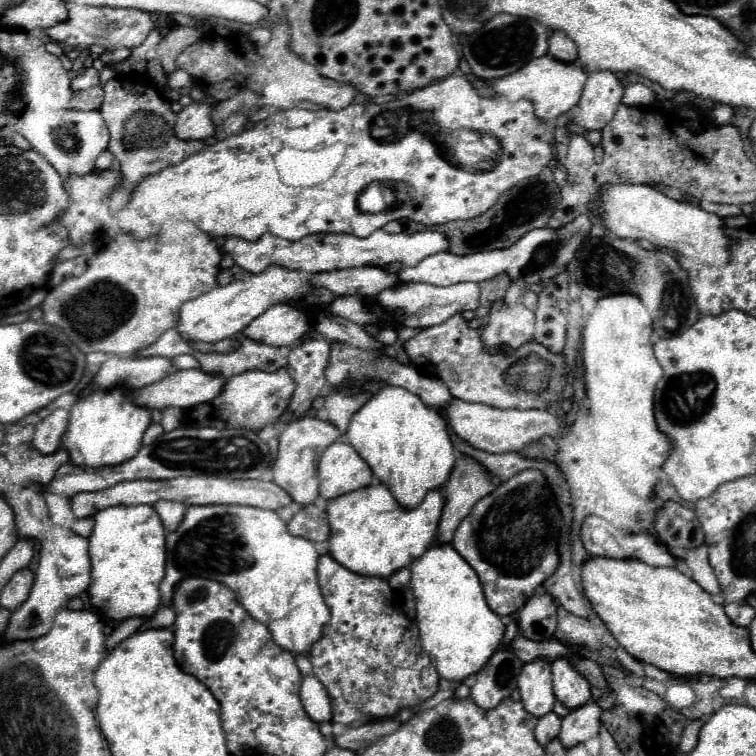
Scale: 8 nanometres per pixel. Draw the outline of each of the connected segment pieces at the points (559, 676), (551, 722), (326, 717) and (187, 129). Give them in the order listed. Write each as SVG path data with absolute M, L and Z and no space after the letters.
M556 659L552 663L552 681L554 695L570 711L590 703L590 685L588 681L568 663L568 659Z
M548 713L538 719L538 725L534 729L534 737L540 743L540 747L546 747L552 739L556 739L560 731L560 717L554 713Z
M306 675L300 687L300 701L304 705L304 711L308 717L316 723L328 723L332 721L332 707L328 701L328 693L320 681L316 681L314 675Z
M190 103L178 113L178 121L174 125L174 133L182 141L206 139L214 135L214 125L210 119L212 107L206 103Z

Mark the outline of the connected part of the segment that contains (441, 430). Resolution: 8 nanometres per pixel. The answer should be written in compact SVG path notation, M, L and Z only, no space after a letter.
M382 387L350 421L348 443L368 463L374 477L390 489L404 509L418 507L426 493L440 489L456 463L444 417L402 387Z

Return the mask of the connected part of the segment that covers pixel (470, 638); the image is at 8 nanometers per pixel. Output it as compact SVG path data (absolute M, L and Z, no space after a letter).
M452 545L430 547L422 557L412 561L410 571L422 649L436 665L442 679L462 683L476 675L498 649L504 625L486 605L476 571L454 551Z

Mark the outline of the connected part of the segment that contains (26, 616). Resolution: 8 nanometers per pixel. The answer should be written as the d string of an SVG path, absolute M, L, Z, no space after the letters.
M54 527L48 533L44 533L40 543L42 543L40 563L30 597L16 611L12 611L8 627L2 635L2 643L38 639L46 635L56 619L56 613L64 609L72 597L78 597L90 585L90 557L88 557L88 541L84 537L72 533L70 529Z

